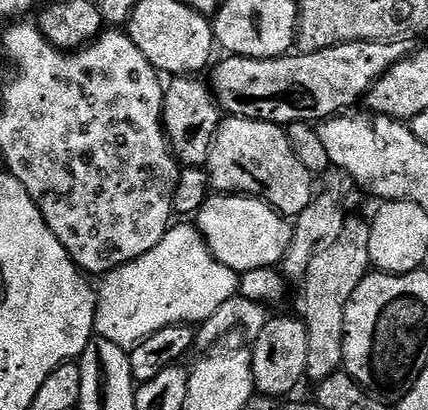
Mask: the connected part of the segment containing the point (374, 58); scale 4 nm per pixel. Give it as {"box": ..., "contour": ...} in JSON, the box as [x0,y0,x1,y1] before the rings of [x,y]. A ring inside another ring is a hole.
{"box":[211,41,410,125],"contour":[[[351,41],[310,55],[290,53],[278,59],[231,55],[212,68],[211,90],[218,107],[229,117],[282,125],[293,122],[317,125],[356,108],[353,106],[360,99],[362,102],[395,64],[410,55],[410,44],[405,41]]]}

